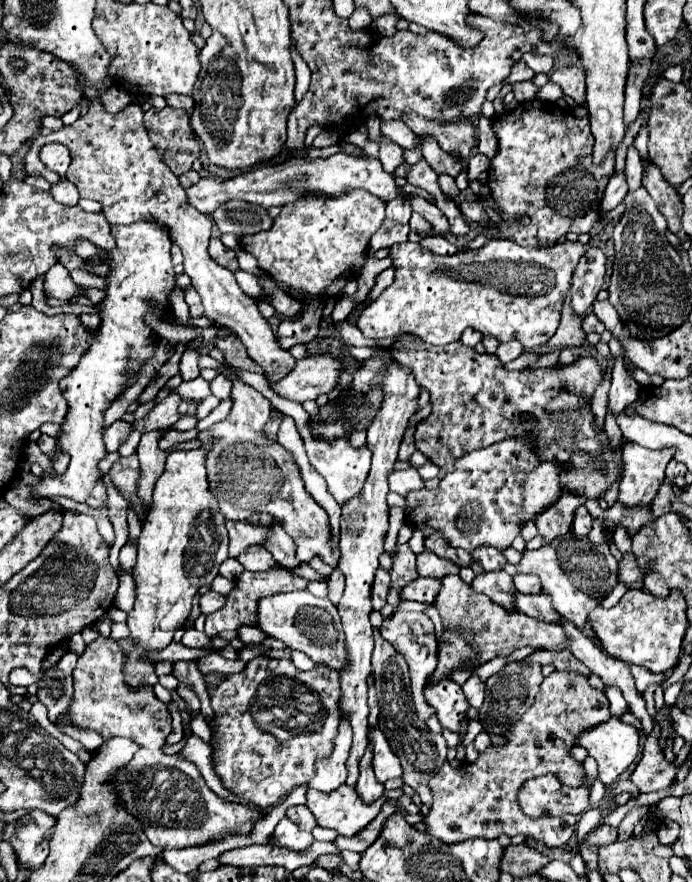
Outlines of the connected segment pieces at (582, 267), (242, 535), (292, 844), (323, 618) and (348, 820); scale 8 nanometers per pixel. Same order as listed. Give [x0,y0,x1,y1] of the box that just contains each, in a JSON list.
[[571,246,605,316],[225,520,265,558],[275,816,315,850],[257,590,345,670],[307,786,404,836]]

